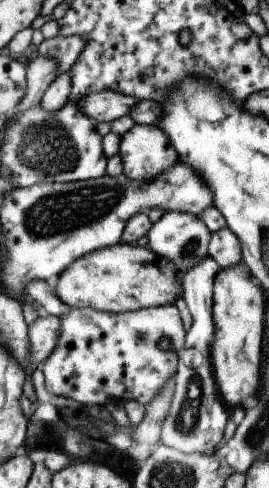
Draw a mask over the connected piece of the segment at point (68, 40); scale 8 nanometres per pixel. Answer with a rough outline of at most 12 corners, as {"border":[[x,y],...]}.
{"border":[[82,36],[44,39],[40,55],[56,60],[62,76],[78,60],[86,40]]}

